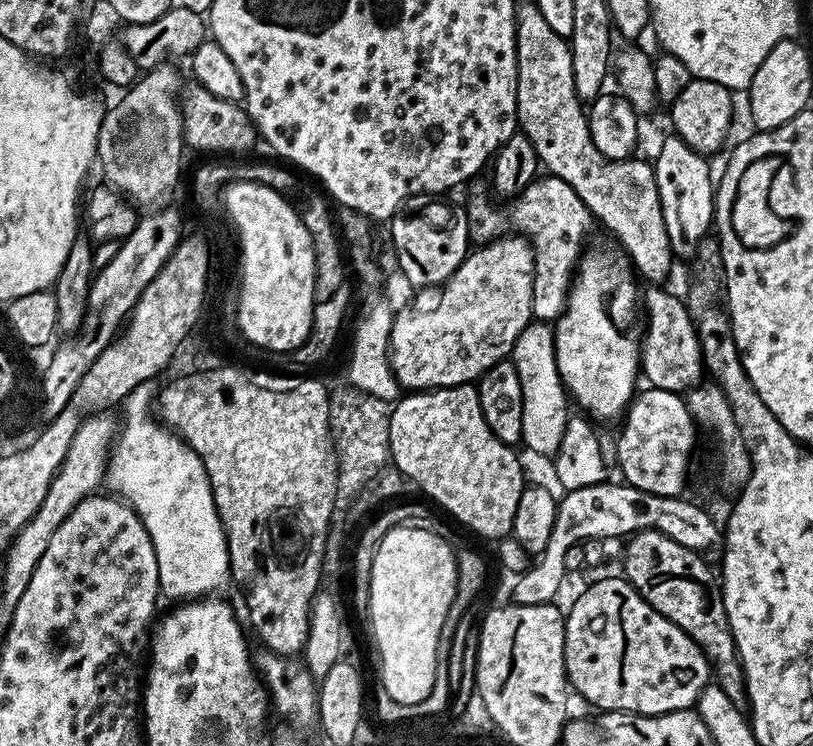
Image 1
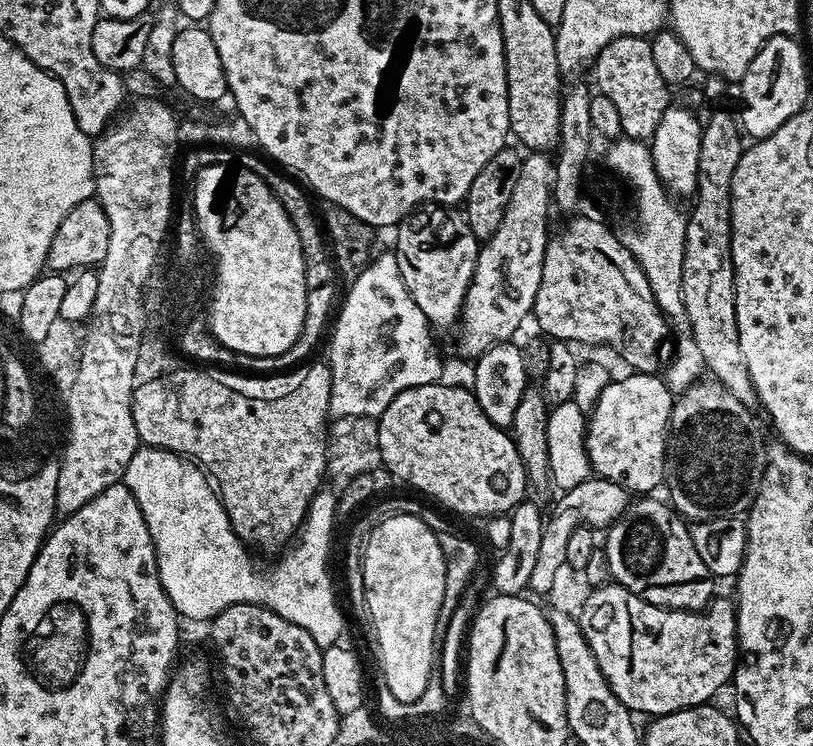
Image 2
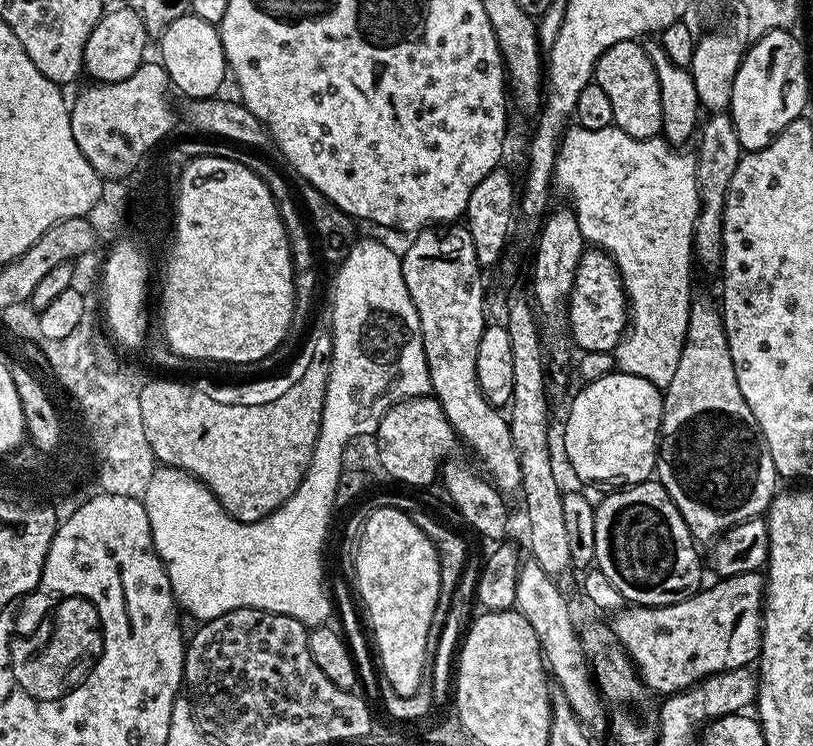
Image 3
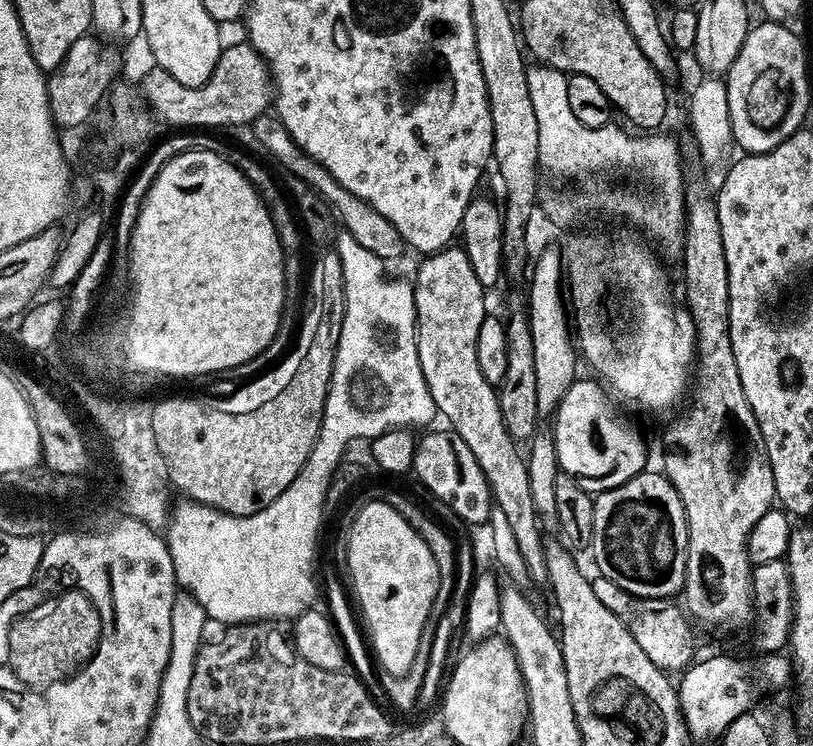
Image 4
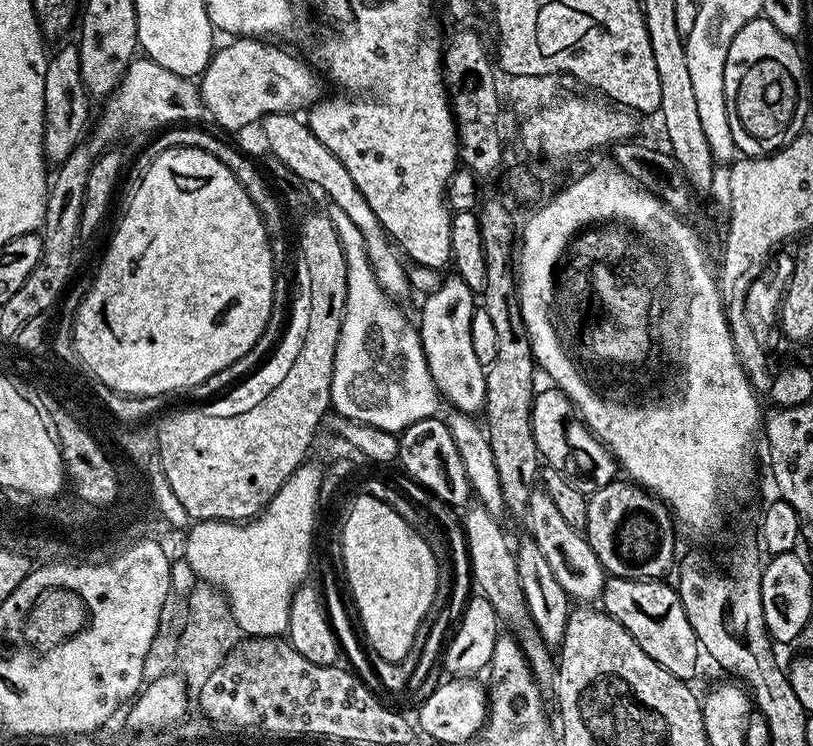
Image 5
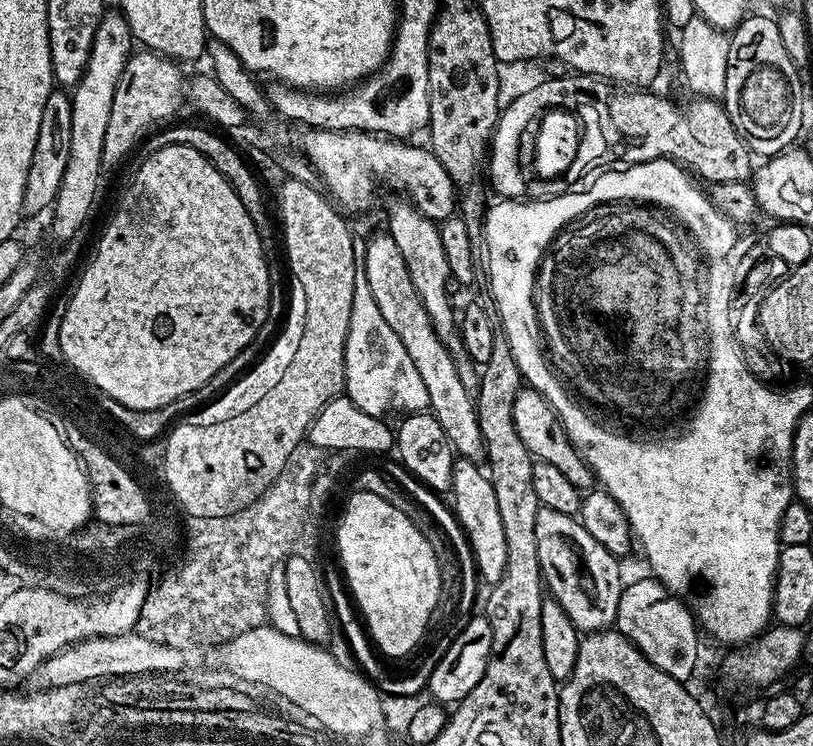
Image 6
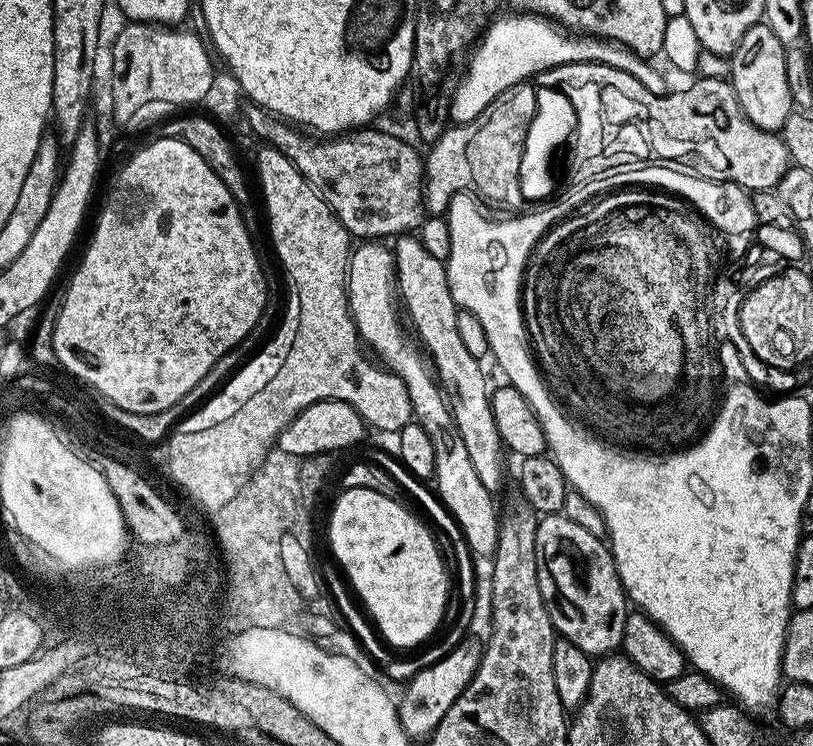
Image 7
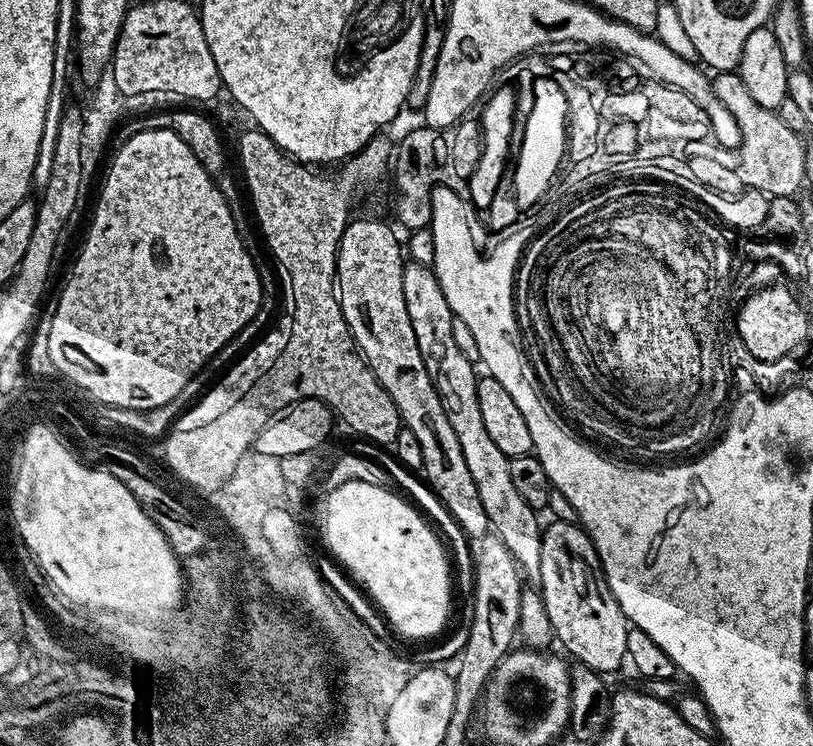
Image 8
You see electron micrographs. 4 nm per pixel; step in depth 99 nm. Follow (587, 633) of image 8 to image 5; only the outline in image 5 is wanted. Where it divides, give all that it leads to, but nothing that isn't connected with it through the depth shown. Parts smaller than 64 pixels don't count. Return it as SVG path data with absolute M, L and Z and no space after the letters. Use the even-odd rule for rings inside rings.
M537 486L532 489L530 502L526 513L526 521L531 539L538 542L542 549L542 555L546 557L546 563L550 570L554 570L554 578L562 585L562 590L576 602L596 602L603 594L606 571L598 554L591 548L588 537L581 529L575 528L566 522L554 506L550 494L544 491L543 487Z

